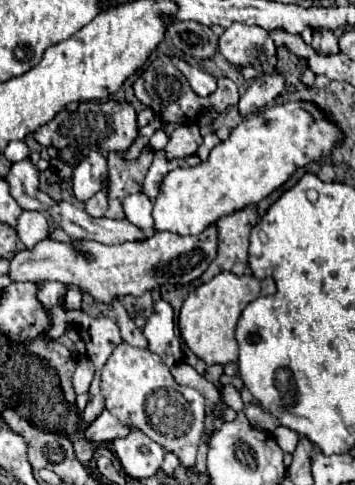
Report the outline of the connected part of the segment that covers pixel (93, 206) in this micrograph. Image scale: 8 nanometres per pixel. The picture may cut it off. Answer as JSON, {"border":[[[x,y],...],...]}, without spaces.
{"border":[[[103,186],[101,192],[97,192],[93,198],[89,198],[89,200],[85,202],[85,206],[89,206],[87,212],[89,212],[93,218],[103,218],[105,212],[107,212],[107,188]]]}

